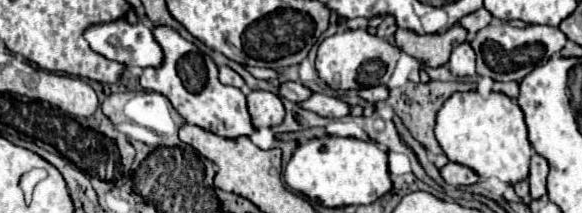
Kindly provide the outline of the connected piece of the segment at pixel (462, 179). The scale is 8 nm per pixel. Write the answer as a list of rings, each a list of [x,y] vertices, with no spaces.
[[[448,163],[446,167],[440,169],[444,181],[448,185],[454,185],[454,187],[460,187],[460,185],[474,185],[478,183],[478,173],[474,173],[470,167],[466,165],[458,165],[458,163]]]

